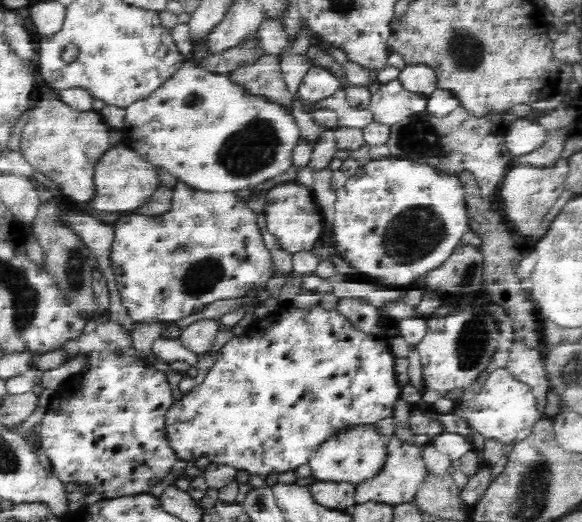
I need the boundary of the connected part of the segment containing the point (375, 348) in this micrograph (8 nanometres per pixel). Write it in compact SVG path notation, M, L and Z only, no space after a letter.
M291 304L275 310L264 319L256 319L247 327L240 336L233 336L215 357L214 365L209 369L204 382L198 386L191 387L178 401L166 410L164 430L165 440L169 448L174 452L175 459L195 462L197 459L205 459L210 465L227 465L238 471L245 471L249 475L260 475L266 477L270 473L286 473L296 471L300 465L308 464L313 453L338 433L346 432L350 428L360 425L374 425L382 419L395 419L395 405L399 400L401 387L397 384L395 372L395 360L389 349L388 340L375 339L369 333L351 325L351 322L341 315L335 308L332 311L324 307L315 306L312 309L298 309Z

